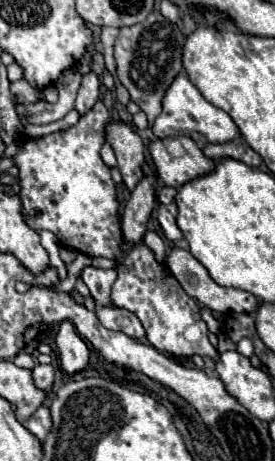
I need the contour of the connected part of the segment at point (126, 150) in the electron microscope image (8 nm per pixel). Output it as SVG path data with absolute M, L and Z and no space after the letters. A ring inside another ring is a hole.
M109 120L105 124L105 140L115 150L125 186L133 190L137 182L143 178L141 164L145 160L145 154L143 154L145 148L139 134L131 130L131 126L123 120Z

